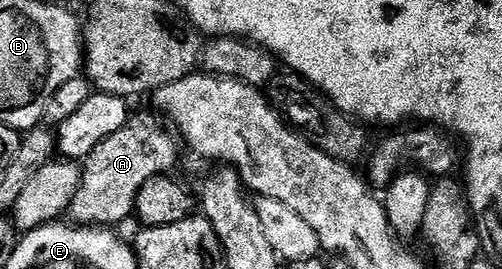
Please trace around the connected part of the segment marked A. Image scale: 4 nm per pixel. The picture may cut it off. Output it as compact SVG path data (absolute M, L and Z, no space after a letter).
M133 112L123 127L114 131L114 135L102 139L102 143L98 143L98 147L94 147L94 151L90 151L90 155L84 158L82 179L78 183L78 191L75 192L74 199L70 203L67 216L81 227L115 227L118 223L122 223L122 219L133 216L138 191L142 191L146 179L172 171L176 160L180 157L179 148L181 149L181 146L173 130L155 112Z

